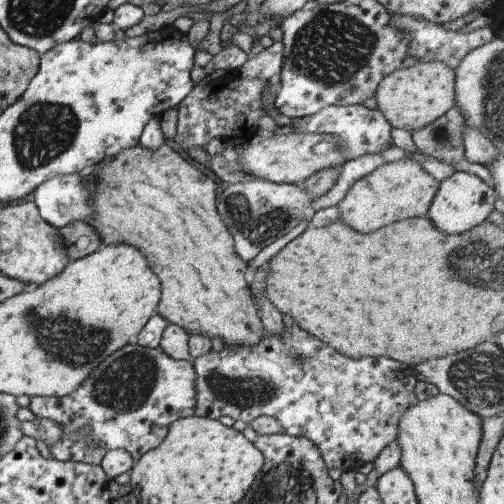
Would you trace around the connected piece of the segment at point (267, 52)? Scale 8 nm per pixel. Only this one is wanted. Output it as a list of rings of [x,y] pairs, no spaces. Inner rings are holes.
[[[274,41],[268,48],[262,48],[254,58],[247,61],[238,70],[243,78],[260,78],[270,80],[272,76],[278,76],[284,62],[284,47],[282,41]]]

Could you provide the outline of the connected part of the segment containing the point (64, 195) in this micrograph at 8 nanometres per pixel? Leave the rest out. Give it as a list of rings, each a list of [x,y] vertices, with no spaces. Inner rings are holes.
[[[83,172],[55,176],[40,184],[32,194],[40,216],[57,229],[90,218],[94,210],[88,202],[94,186],[88,184],[87,180],[87,174]]]

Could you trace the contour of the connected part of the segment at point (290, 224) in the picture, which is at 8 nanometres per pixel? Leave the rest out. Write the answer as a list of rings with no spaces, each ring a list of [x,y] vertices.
[[[256,179],[252,182],[232,183],[226,186],[216,198],[216,208],[232,234],[238,256],[249,263],[266,246],[294,230],[302,220],[311,215],[312,198],[301,184],[278,184]]]

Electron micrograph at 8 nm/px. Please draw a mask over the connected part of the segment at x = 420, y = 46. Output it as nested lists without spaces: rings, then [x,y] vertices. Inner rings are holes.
[[[390,14],[390,24],[394,28],[404,28],[404,32],[408,32],[408,36],[410,36],[409,56],[414,56],[420,61],[444,62],[454,69],[458,68],[460,62],[468,56],[469,52],[484,46],[495,37],[490,26],[472,30],[472,32],[462,32],[462,29],[452,32],[452,30],[446,30],[445,24],[436,24],[421,18],[414,18],[414,16],[404,16],[404,14]]]

